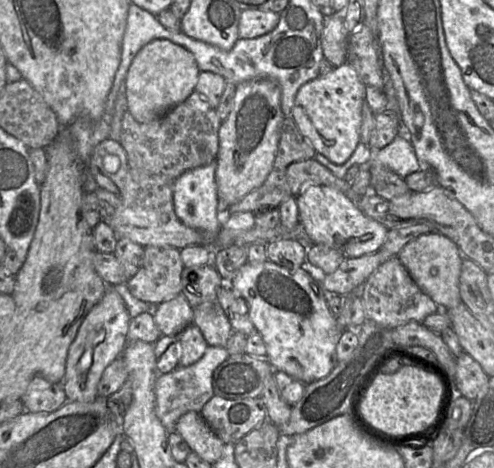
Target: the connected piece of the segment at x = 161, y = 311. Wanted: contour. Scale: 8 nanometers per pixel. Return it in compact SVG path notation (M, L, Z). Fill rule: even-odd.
M178 294L153 307L153 317L162 336L174 336L193 323L194 311L187 298Z

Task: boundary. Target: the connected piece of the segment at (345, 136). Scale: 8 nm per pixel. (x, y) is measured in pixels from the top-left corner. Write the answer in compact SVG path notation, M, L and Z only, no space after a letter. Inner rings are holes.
M345 62L329 73L303 84L295 96L291 116L316 153L324 155L334 164L342 165L360 143L365 99L366 85L360 80L356 70Z

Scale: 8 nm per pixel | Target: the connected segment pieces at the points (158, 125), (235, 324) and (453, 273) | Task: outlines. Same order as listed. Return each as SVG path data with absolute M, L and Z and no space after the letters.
M194 90L186 100L171 108L161 117L147 123L138 122L129 111L126 111L122 118L120 144L126 152L130 169L177 179L187 170L217 161L221 124L222 121L218 117L216 108Z
M223 283L218 290L217 301L227 315L233 331L250 336L257 332L248 316L248 306L243 298L238 296L229 284Z
M439 232L423 234L406 244L397 257L419 288L441 309L448 310L462 303L459 293L462 253L452 240Z

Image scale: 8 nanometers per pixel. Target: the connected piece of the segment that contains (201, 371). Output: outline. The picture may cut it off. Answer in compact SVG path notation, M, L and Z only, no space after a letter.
M208 345L204 355L194 364L177 367L169 373L158 375L155 384L156 414L169 433L175 432L178 419L185 413L201 413L204 405L215 395L213 373L229 357L225 347Z

